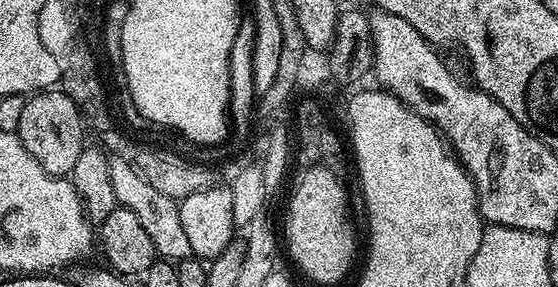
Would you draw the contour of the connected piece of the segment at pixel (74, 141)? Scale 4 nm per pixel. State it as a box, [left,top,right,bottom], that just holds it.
[18,87,85,177]

